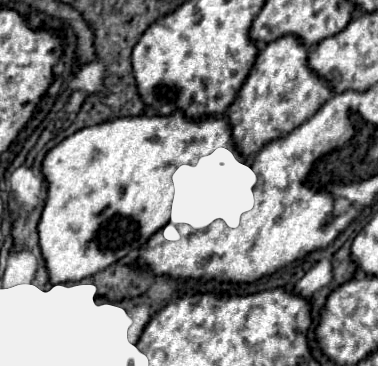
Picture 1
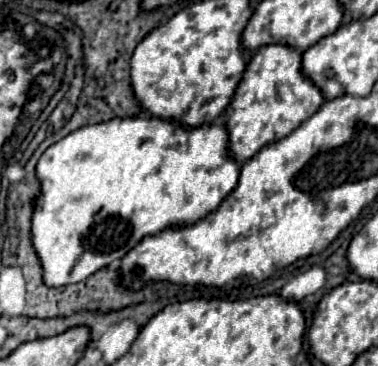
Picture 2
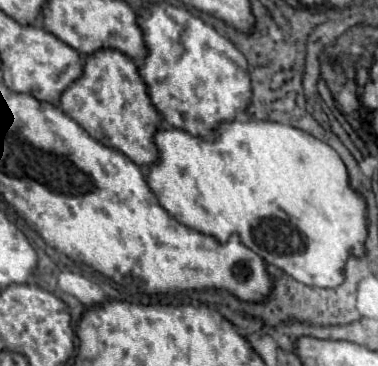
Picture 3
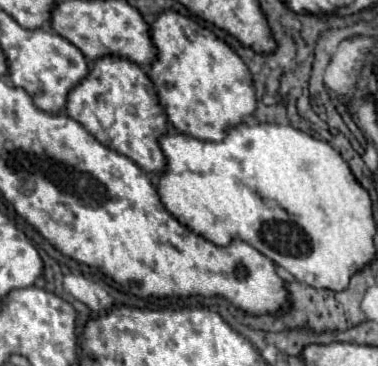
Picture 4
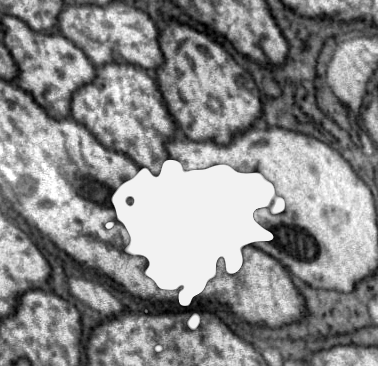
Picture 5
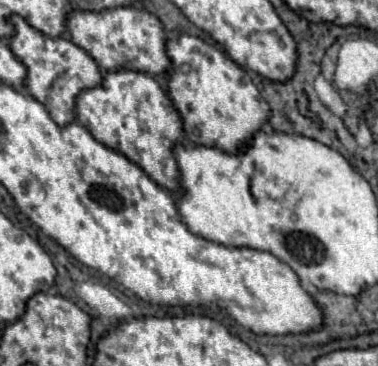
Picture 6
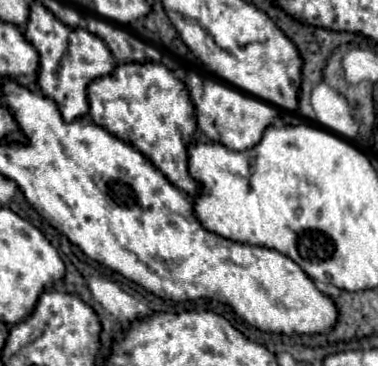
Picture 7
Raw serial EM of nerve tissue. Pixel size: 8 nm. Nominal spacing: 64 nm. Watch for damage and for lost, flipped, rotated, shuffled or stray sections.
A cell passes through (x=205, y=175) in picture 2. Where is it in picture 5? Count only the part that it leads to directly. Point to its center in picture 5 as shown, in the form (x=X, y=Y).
(x=290, y=195)

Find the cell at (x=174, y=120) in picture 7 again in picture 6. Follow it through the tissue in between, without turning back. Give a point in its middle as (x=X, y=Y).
(x=129, y=111)

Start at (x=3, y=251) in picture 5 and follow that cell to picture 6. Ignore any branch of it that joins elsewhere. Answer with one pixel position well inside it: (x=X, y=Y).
(x=8, y=266)

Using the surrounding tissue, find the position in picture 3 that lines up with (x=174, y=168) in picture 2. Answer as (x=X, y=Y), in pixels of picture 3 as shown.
(x=203, y=168)

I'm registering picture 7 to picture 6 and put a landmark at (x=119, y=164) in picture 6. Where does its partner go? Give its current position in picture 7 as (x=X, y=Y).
(x=125, y=152)

